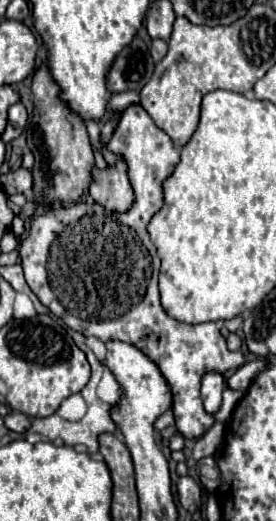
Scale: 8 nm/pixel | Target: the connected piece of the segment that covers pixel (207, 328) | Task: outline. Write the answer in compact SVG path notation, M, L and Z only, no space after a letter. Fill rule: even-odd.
M130 105L122 111L118 127L108 141L108 149L112 153L120 153L128 163L128 177L134 189L134 203L128 213L108 213L108 209L96 207L96 209L48 209L42 215L36 215L30 221L30 233L24 241L20 241L20 257L22 257L22 269L26 283L36 293L40 303L48 307L58 319L62 319L68 327L82 335L94 335L100 341L118 339L124 343L132 343L138 347L146 357L150 357L162 375L166 377L172 395L174 395L174 417L176 417L176 429L186 437L202 437L212 425L214 417L206 413L200 397L200 379L206 371L218 371L226 373L228 369L238 369L244 363L244 357L240 351L228 351L226 339L220 335L216 323L200 323L200 325L188 325L180 323L174 317L170 317L162 305L160 305L160 293L158 293L158 271L160 271L160 259L156 255L156 247L146 231L146 225L150 219L162 209L164 205L164 189L162 183L172 175L174 167L180 161L178 149L174 149L170 137L160 131L152 117L140 107Z

